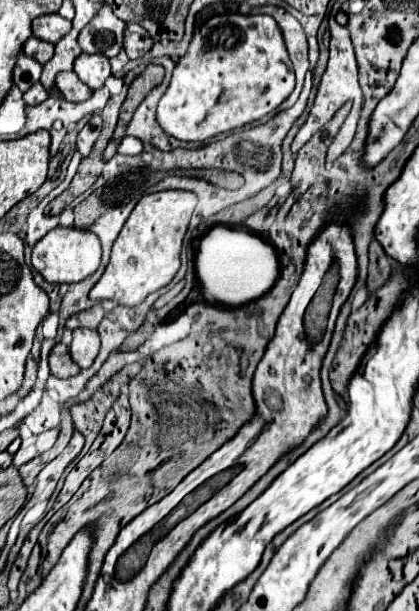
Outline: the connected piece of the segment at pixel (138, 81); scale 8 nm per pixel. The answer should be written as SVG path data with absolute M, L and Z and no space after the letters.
M149 64L129 86L129 92L127 92L127 98L121 106L121 114L119 114L119 120L117 120L117 128L115 128L115 134L113 138L109 140L109 144L119 144L125 128L127 128L127 122L131 122L133 118L133 112L137 110L137 106L143 102L143 98L155 88L159 86L163 80L163 68L161 66L153 66Z

